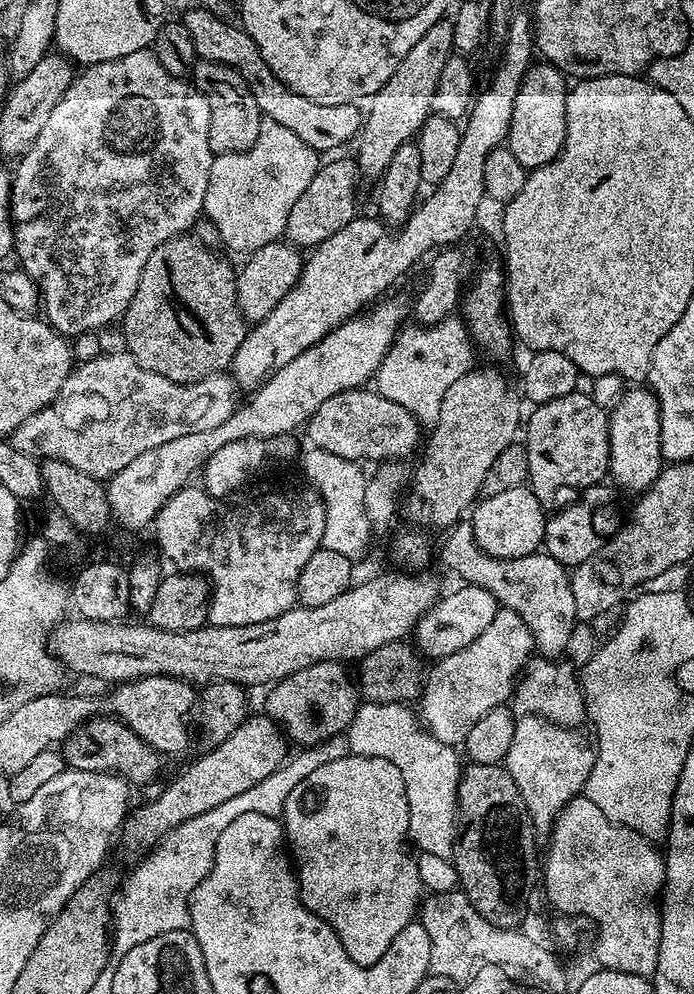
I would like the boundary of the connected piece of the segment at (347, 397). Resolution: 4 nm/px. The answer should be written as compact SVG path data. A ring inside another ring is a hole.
M364 386L346 389L326 399L306 423L308 444L359 462L388 462L400 458L396 456L408 456L412 451L415 453L422 444L422 425L414 418L414 414L398 406L398 402L390 402L390 398L382 393L367 390Z

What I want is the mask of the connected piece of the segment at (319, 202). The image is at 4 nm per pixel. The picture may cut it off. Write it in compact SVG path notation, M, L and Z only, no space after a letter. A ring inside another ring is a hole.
M325 159L314 178L310 178L310 186L302 190L298 202L294 202L290 209L290 218L284 227L287 243L300 250L311 250L317 244L326 242L330 234L338 234L338 230L342 230L346 222L356 219L356 180L358 181L358 169L355 159Z

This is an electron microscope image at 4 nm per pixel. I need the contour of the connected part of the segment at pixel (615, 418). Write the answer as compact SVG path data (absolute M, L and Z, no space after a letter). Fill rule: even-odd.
M632 386L608 412L610 458L608 476L617 489L639 494L648 491L666 461L660 445L660 407L656 395L644 386Z

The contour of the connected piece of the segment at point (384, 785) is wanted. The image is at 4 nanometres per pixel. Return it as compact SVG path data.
M343 755L318 765L289 790L282 823L296 878L300 881L302 902L338 934L348 957L358 966L368 968L390 950L390 942L402 934L407 924L417 919L422 885L413 853L408 853L406 782L402 782L398 766L386 758Z

